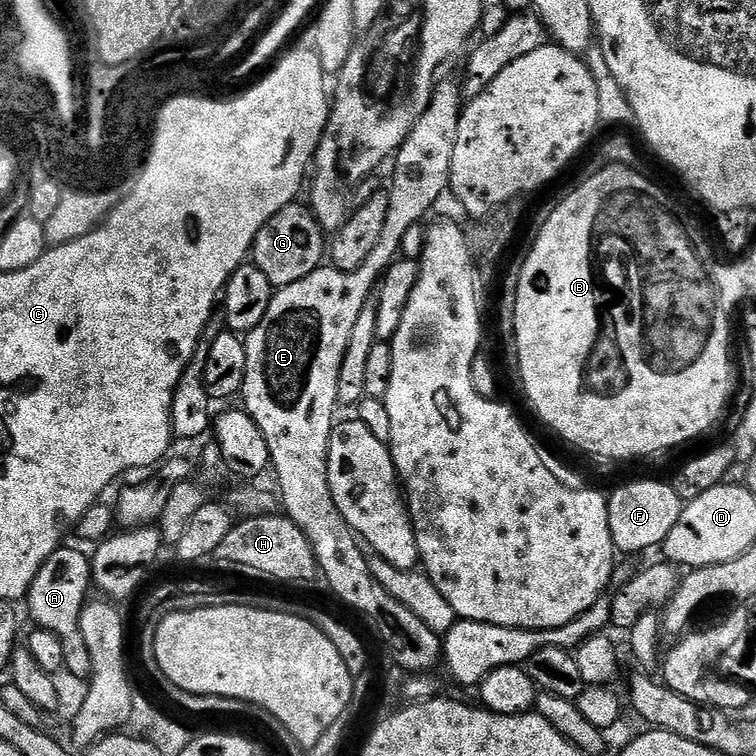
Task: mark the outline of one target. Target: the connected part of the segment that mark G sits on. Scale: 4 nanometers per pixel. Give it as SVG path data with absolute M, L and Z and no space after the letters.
M300 202L287 204L282 210L278 210L278 214L274 214L274 218L270 218L270 222L266 222L266 226L262 226L262 230L258 230L256 240L252 243L252 251L250 253L251 263L258 266L258 270L262 270L262 274L266 274L266 278L270 278L273 289L285 288L294 282L302 282L302 278L306 278L306 274L310 274L313 270L321 267L326 260L326 233L312 215L311 207L300 205Z

